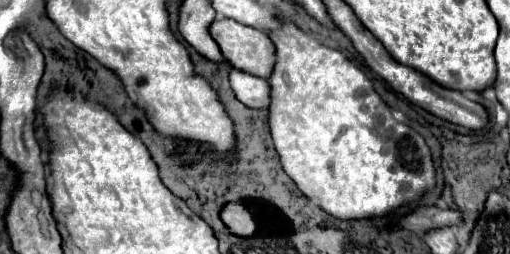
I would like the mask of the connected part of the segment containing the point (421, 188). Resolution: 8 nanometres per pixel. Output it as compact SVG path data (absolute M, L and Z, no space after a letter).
M288 23L288 27L280 29L280 31L272 31L268 33L276 45L276 67L272 77L268 79L270 83L270 93L272 93L272 105L270 105L270 133L276 145L276 151L282 159L282 167L286 171L286 175L296 183L296 187L308 197L318 201L318 207L326 213L330 213L332 217L340 219L340 221L362 221L362 219L380 219L380 217L390 217L396 215L402 207L412 205L416 201L420 201L432 187L436 187L436 169L432 163L432 155L430 149L426 145L426 141L422 139L422 135L418 135L414 129L410 129L404 123L398 123L392 115L392 109L384 103L384 99L376 93L376 89L372 87L370 79L364 75L364 71L360 71L352 61L348 61L340 51L330 49L322 43L318 43L310 33L292 27Z

